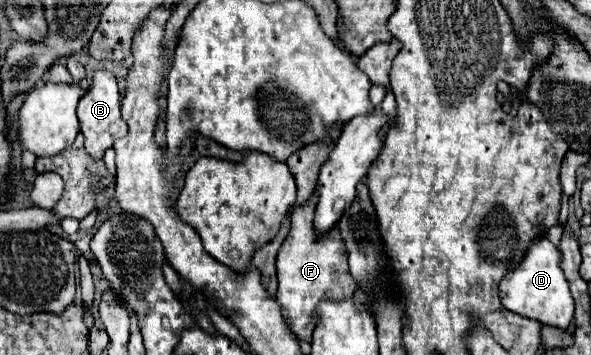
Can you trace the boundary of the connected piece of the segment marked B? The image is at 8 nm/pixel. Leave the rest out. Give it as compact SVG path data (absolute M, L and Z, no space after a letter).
M97 70L93 76L93 84L87 94L79 100L77 116L81 122L81 132L85 136L85 148L93 158L103 158L103 152L113 146L113 142L127 134L127 124L121 118L121 94L117 88L117 80L109 70Z

